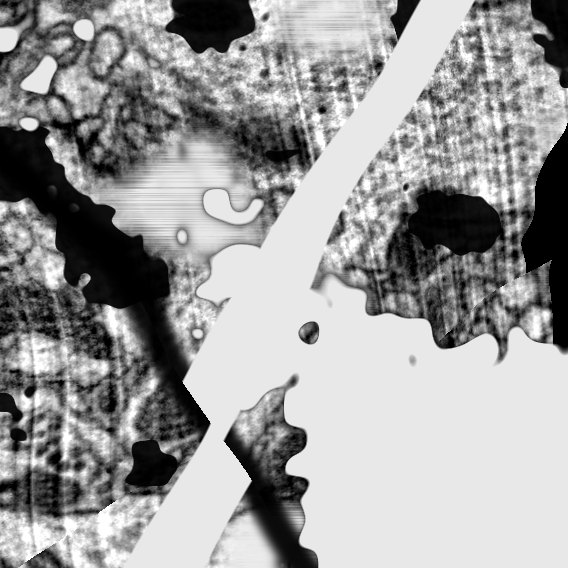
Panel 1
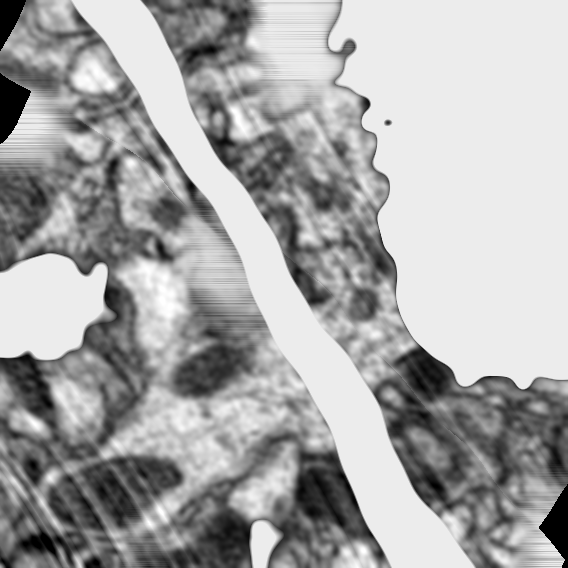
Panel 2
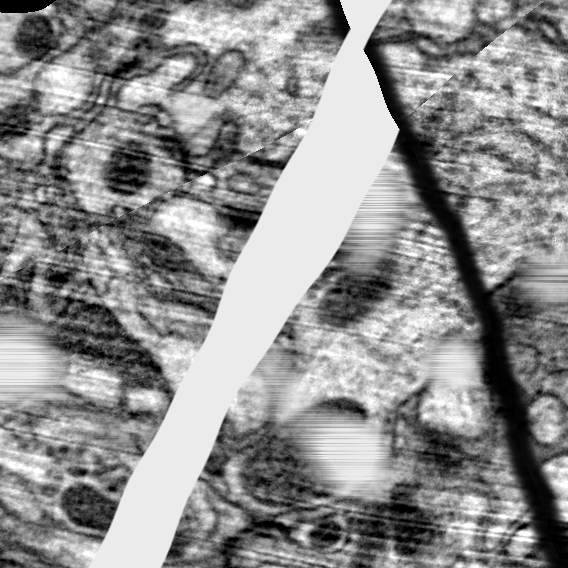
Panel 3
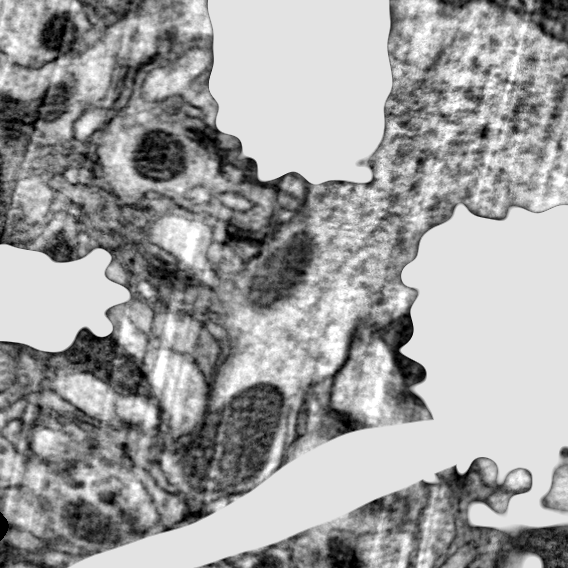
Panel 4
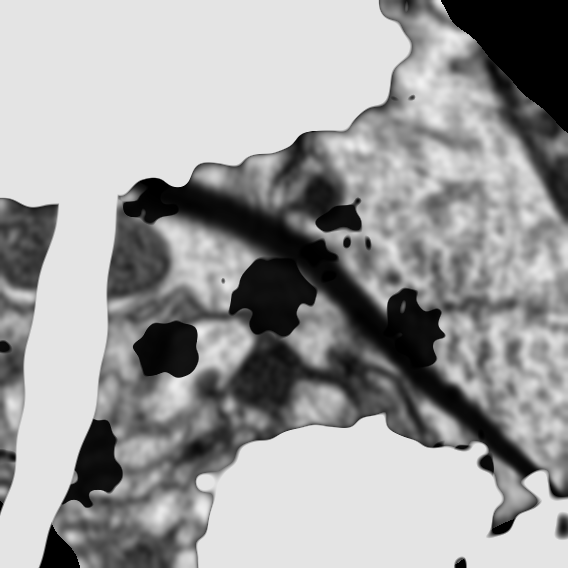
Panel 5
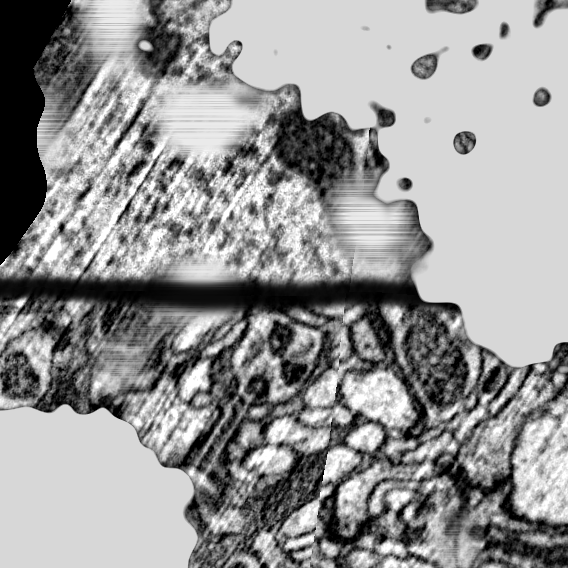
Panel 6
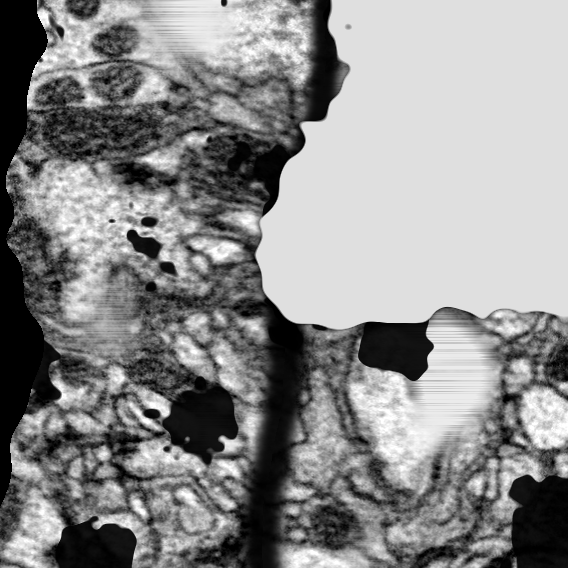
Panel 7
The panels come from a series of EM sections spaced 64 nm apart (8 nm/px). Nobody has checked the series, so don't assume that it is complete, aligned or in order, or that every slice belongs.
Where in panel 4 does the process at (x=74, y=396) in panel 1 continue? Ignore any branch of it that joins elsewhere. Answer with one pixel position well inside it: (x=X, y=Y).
(x=114, y=454)

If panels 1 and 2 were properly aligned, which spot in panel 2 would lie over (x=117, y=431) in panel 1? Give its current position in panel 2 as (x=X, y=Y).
(x=31, y=487)

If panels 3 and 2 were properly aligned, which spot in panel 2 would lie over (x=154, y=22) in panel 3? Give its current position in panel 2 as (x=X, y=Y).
(x=242, y=20)

